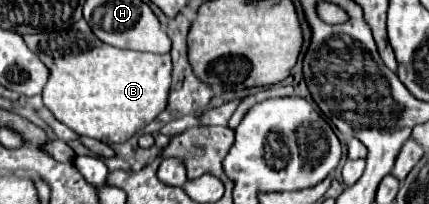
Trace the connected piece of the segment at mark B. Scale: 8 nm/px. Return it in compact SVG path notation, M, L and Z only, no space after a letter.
M84 19L66 31L22 35L30 51L48 67L50 77L42 91L52 115L78 135L108 145L122 143L142 131L166 107L170 89L170 55L116 49L94 37Z

